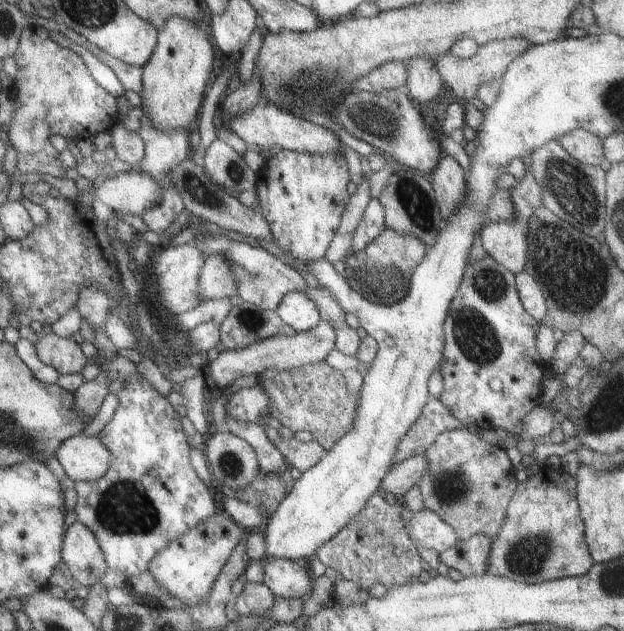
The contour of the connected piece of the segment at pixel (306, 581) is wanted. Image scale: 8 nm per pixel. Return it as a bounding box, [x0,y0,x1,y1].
[262,559,313,599]

